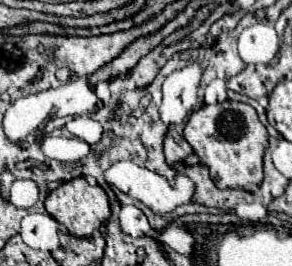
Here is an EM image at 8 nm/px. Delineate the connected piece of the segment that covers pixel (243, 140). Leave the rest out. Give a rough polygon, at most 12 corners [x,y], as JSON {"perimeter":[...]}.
{"perimeter":[[202,105],[184,139],[218,189],[262,183],[268,131],[254,107]]}

